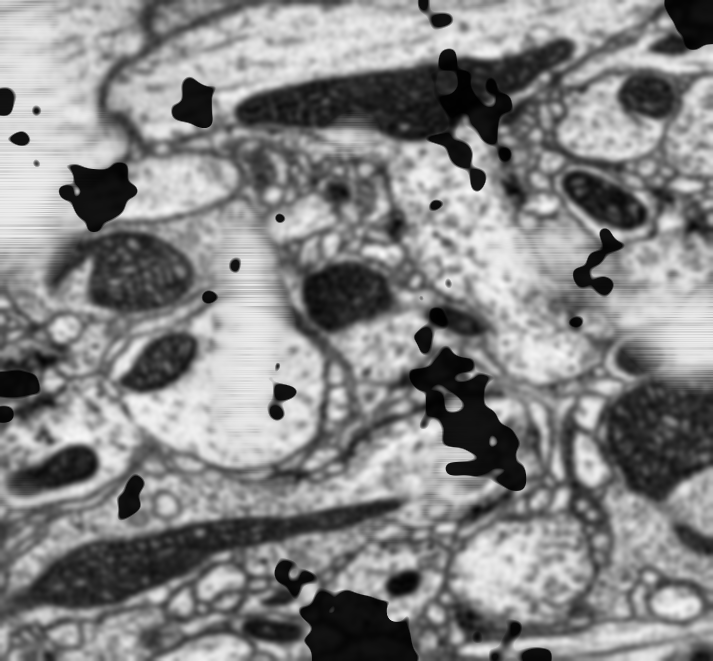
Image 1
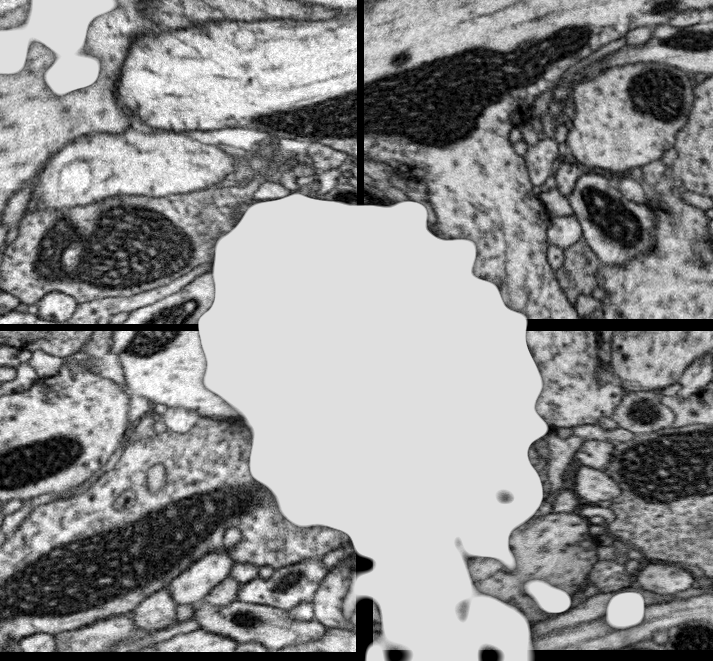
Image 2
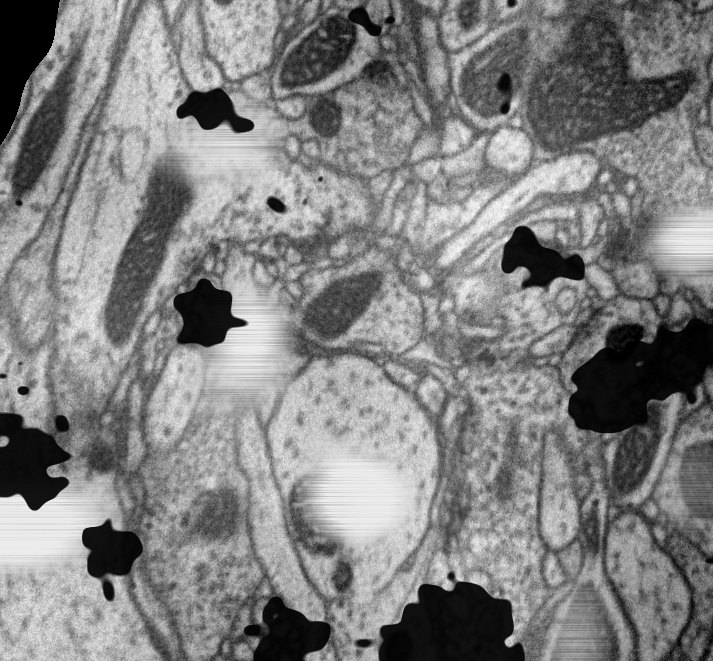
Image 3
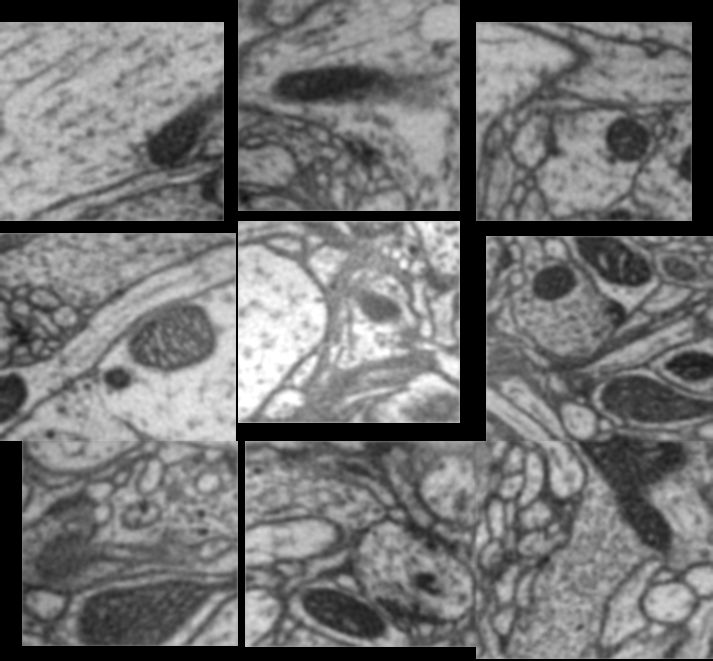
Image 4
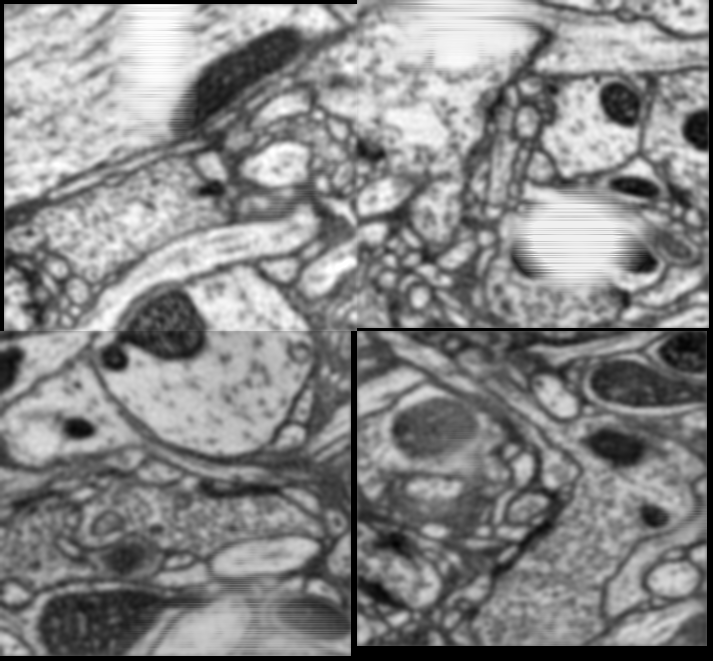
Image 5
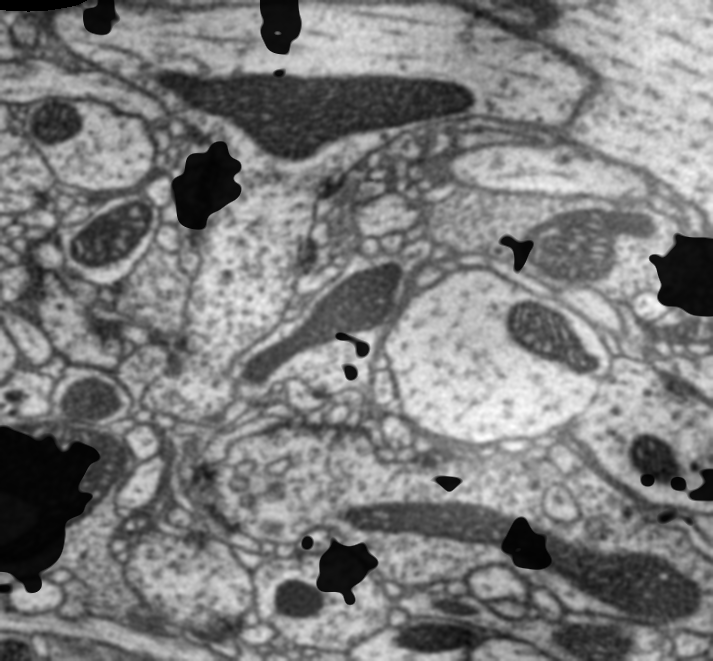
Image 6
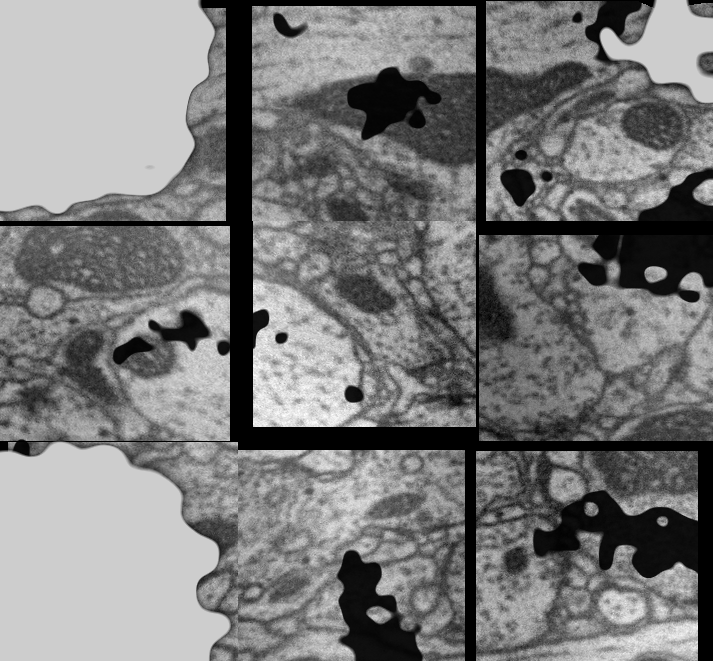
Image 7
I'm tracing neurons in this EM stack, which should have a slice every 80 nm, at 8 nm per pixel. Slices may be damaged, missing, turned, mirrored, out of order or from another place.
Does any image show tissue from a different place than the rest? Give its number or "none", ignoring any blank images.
none

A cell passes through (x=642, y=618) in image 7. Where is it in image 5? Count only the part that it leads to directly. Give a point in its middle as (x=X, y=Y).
(x=673, y=579)

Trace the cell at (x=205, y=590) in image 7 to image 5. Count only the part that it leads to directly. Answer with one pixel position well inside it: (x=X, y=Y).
(x=271, y=555)

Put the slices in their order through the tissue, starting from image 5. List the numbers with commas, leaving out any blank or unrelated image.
5, 4, 3, 6, 1, 2, 7

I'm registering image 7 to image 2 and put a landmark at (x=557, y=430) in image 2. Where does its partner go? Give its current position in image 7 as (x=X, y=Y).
(x=540, y=426)

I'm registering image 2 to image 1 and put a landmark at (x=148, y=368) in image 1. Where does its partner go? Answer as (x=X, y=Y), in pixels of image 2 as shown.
(x=146, y=335)

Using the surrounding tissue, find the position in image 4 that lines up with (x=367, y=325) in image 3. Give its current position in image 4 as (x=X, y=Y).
(x=359, y=330)

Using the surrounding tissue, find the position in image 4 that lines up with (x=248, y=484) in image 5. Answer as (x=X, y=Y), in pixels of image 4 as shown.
(x=257, y=458)

